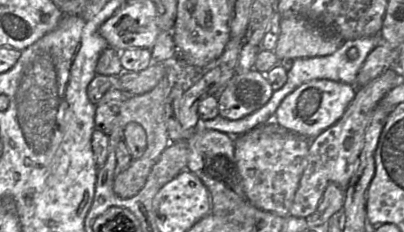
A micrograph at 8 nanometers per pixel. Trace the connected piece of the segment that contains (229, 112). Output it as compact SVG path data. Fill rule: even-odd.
M255 69L236 72L217 97L219 116L239 120L261 109L273 93L265 74Z

